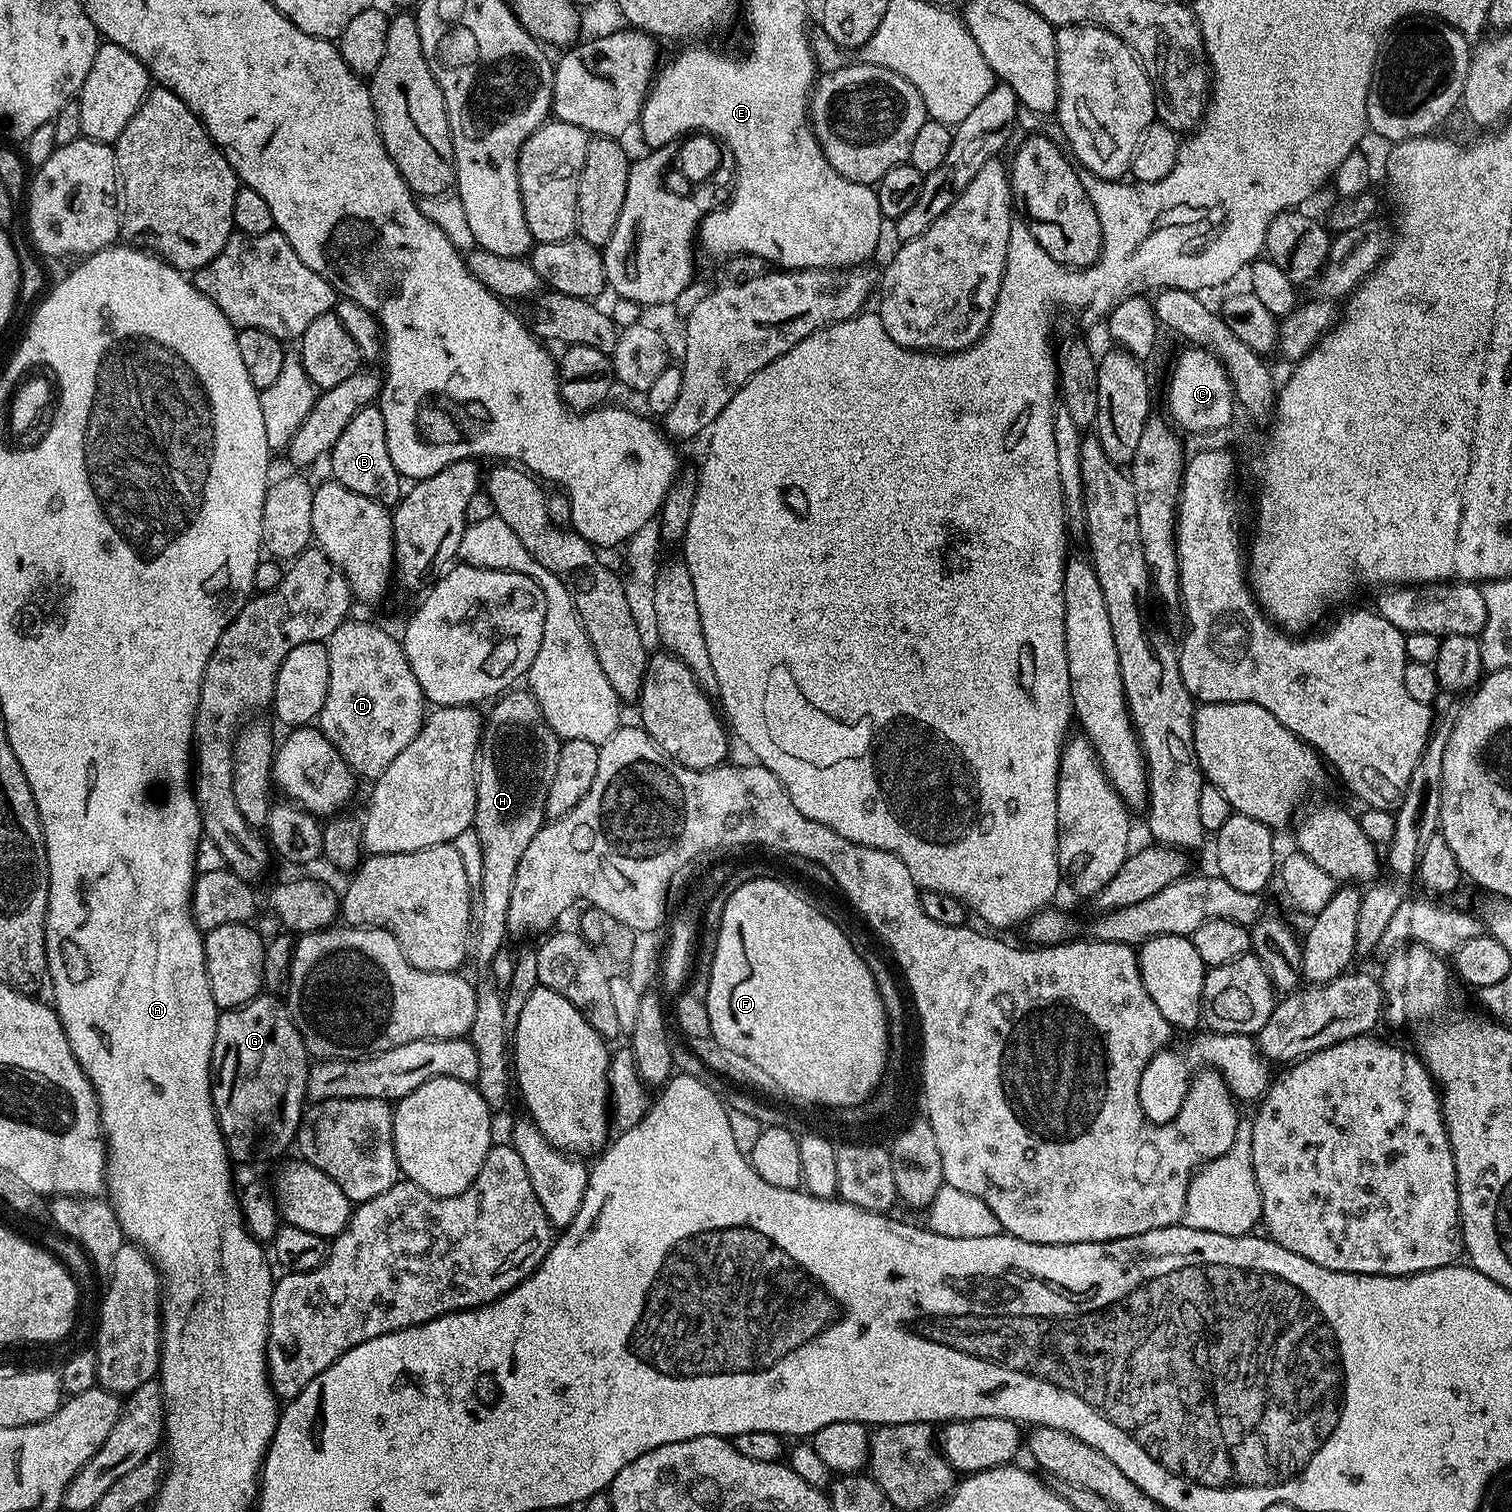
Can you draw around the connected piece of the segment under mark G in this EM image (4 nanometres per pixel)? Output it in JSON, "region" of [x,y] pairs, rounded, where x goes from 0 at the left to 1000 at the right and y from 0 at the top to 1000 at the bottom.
{"region":[[[173,657],[164,664],[145,670],[140,695],[140,731],[148,751],[151,764],[157,771],[180,767],[194,759],[198,739],[202,735],[205,698],[193,670],[180,657]]]}

